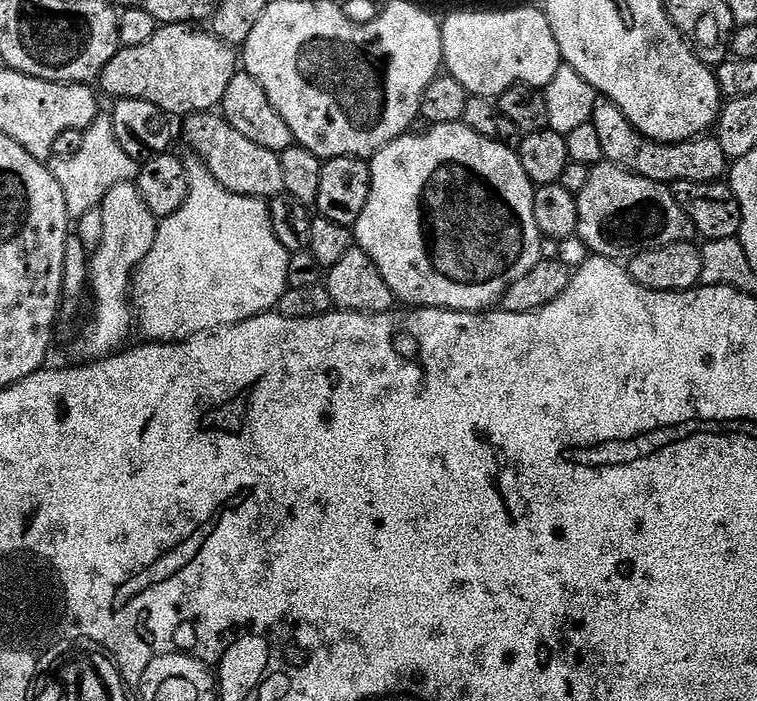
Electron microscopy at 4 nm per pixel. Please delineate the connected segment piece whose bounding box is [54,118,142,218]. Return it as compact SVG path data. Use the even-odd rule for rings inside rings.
M97 118L90 127L83 129L83 133L82 146L78 146L69 156L57 159L57 164L54 164L56 177L68 195L68 215L73 218L84 216L95 208L97 211L114 186L135 181L142 167L141 161L136 161L127 152L129 149L116 133L116 125L111 119Z

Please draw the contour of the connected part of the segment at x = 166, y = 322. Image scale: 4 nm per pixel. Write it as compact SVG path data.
M203 174L191 181L188 198L174 214L163 217L156 229L156 241L146 254L146 258L134 273L134 300L138 305L138 328L145 332L147 339L152 342L179 342L190 340L194 336L202 336L205 332L214 332L217 328L229 328L231 324L241 324L255 316L263 316L265 312L275 309L288 291L288 271L292 256L286 245L280 241L276 228L272 225L272 212L268 209L269 201L258 196L243 196L240 192L232 192L219 183L215 176Z

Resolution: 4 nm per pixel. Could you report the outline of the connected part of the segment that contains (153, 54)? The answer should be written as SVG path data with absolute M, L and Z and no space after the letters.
M166 24L150 42L121 47L98 77L102 92L104 87L103 95L121 100L149 100L174 118L219 109L230 82L236 77L238 52L228 41L204 30L191 24Z

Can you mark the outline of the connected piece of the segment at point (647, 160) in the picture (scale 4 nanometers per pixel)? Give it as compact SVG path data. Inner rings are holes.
M597 99L593 110L591 124L598 130L601 138L604 160L621 164L630 172L637 172L651 180L659 180L661 184L671 185L677 180L698 180L701 182L716 182L720 176L729 171L730 161L719 139L705 134L699 138L683 140L680 144L662 144L644 136L635 125L628 120L628 115L618 107L613 100Z

